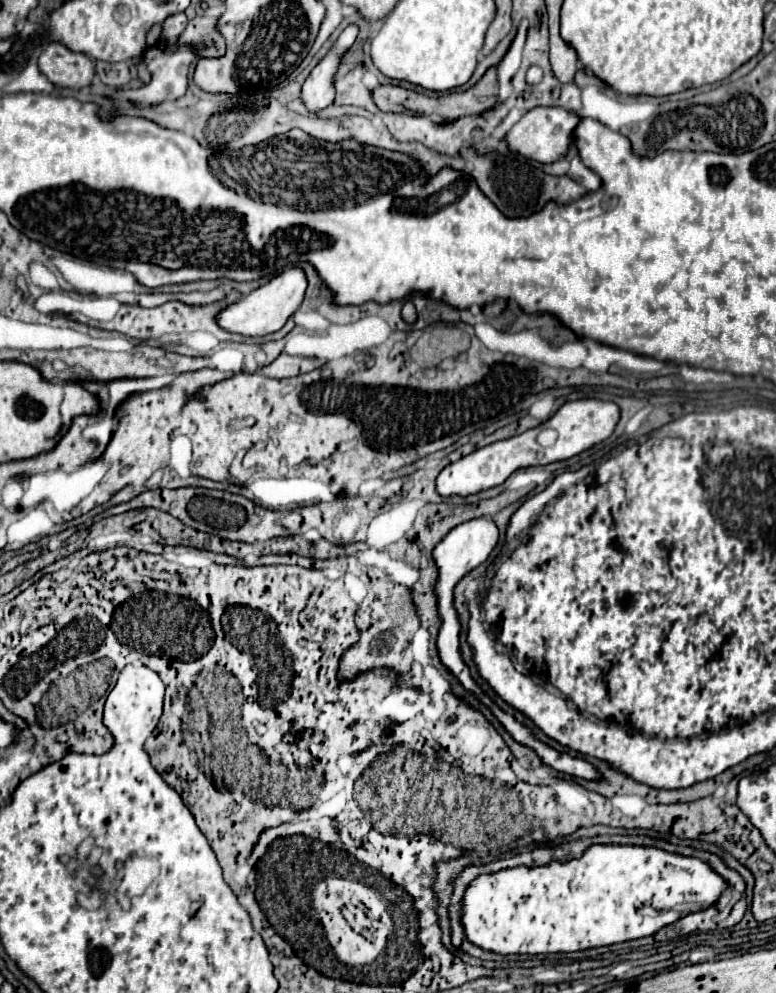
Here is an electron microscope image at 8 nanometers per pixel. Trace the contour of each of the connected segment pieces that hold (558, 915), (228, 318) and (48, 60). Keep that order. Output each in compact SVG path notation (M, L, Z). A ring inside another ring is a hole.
M593 845L581 859L553 861L537 869L513 867L477 877L463 897L463 927L471 943L501 955L569 953L649 937L677 917L711 907L725 887L725 881L695 857L681 857L653 847Z
M287 267L279 275L275 275L267 285L255 289L251 295L243 297L239 303L231 305L219 315L219 323L223 329L231 333L241 333L247 337L255 335L267 335L273 331L279 331L285 321L297 311L297 307L303 301L303 293L307 289L307 279L305 273L299 267Z
M51 41L43 47L39 69L55 85L71 89L87 87L95 75L95 65L85 53L75 53L59 41Z

